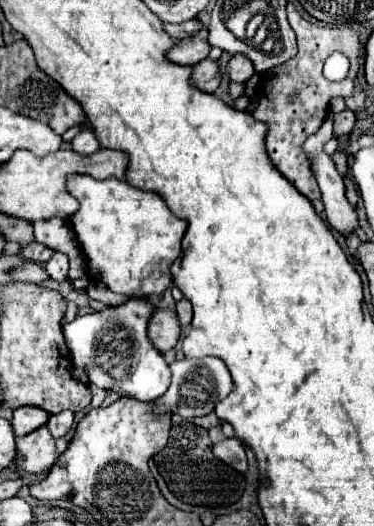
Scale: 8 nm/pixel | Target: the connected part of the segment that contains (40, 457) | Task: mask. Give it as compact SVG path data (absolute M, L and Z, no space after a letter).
M40 427L40 429L32 431L30 435L18 437L16 449L18 449L16 465L28 473L50 471L50 467L58 459L56 451L54 451L54 437L48 433L46 427Z

